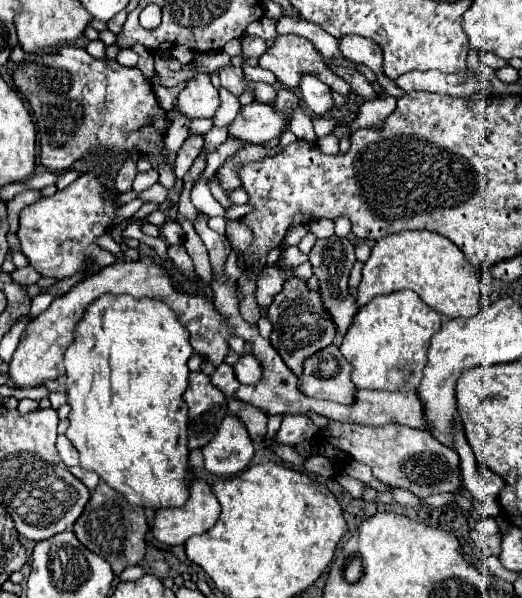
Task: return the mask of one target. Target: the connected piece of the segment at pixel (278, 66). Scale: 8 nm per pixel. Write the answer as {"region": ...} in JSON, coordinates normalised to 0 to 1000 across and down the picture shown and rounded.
{"region":[[[533,57],[529,67],[525,67],[525,74],[521,74],[521,80],[513,80],[513,84],[498,94],[494,104],[498,104],[502,114],[517,117],[548,147],[567,147],[579,124],[598,124],[598,127],[605,127],[609,134],[617,134],[621,140],[628,140],[636,151],[644,151],[644,154],[655,157],[655,161],[667,161],[667,157],[674,154],[670,140],[659,140],[659,134],[655,134],[648,124],[640,124],[640,120],[613,100],[613,94],[605,94],[605,84],[598,80],[598,74],[590,74],[590,67],[582,67],[582,64],[567,60],[567,57],[548,57],[548,60]]]}

